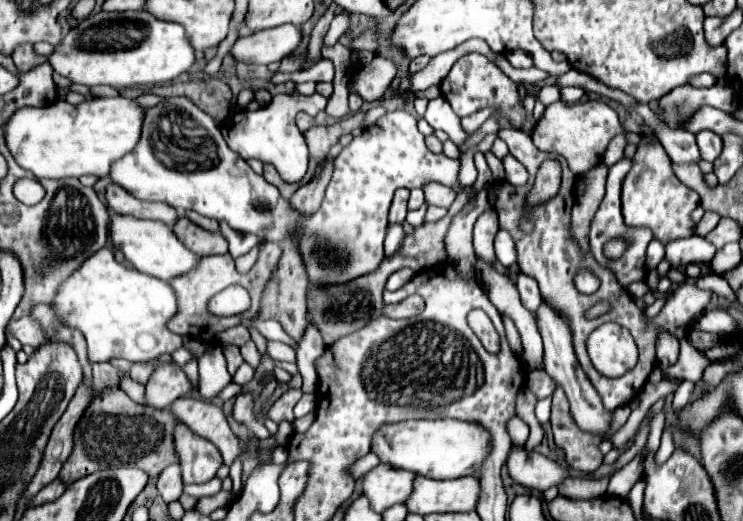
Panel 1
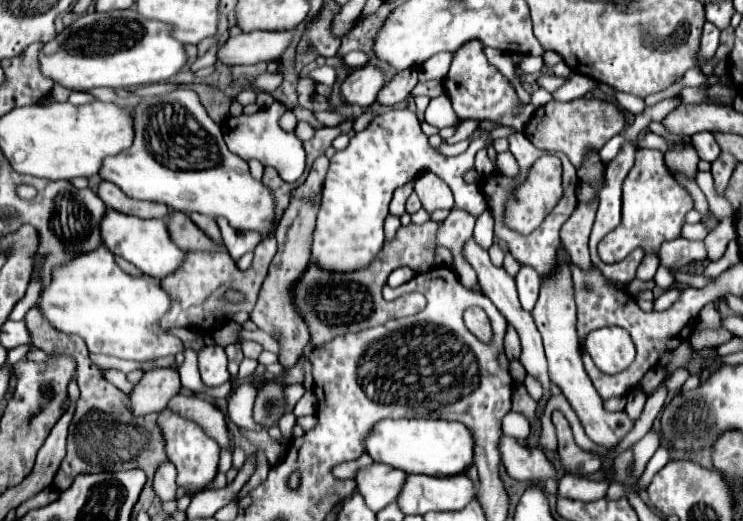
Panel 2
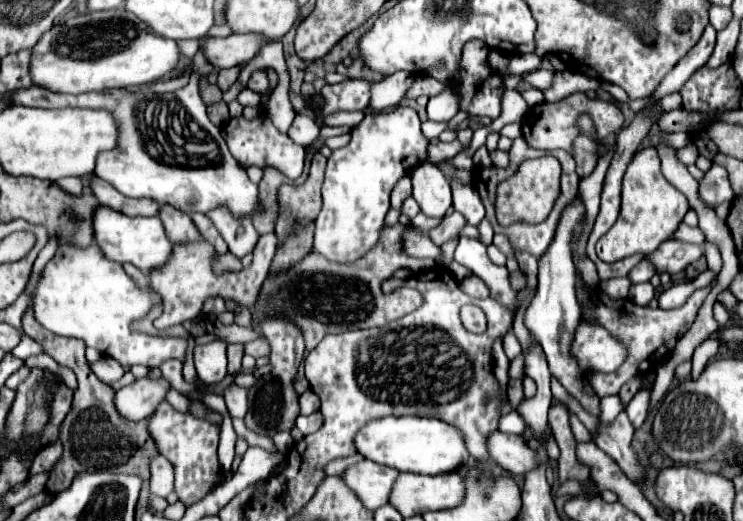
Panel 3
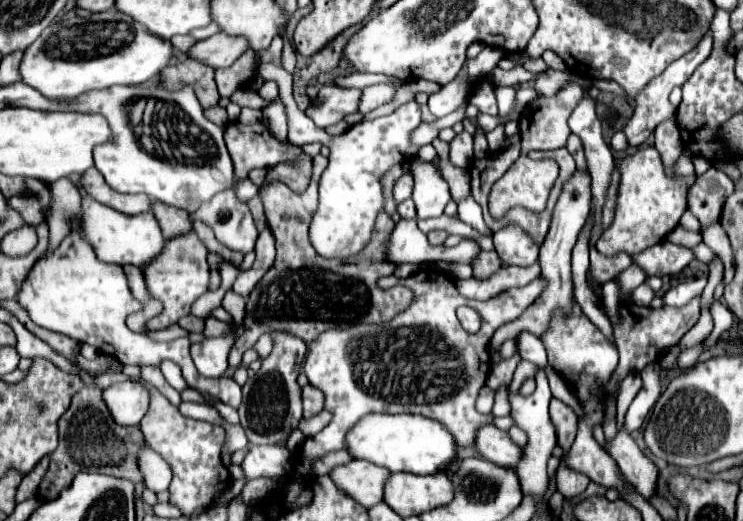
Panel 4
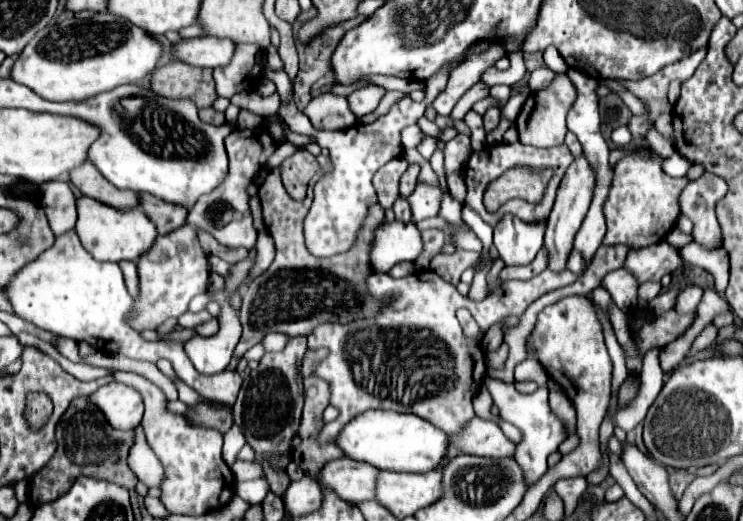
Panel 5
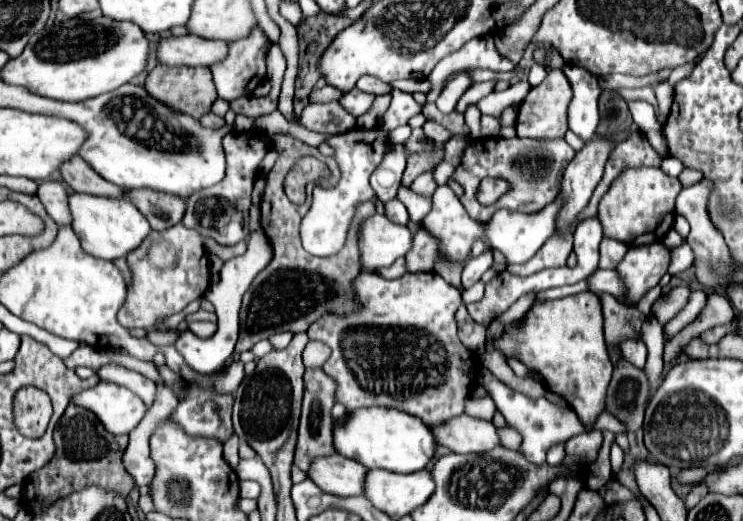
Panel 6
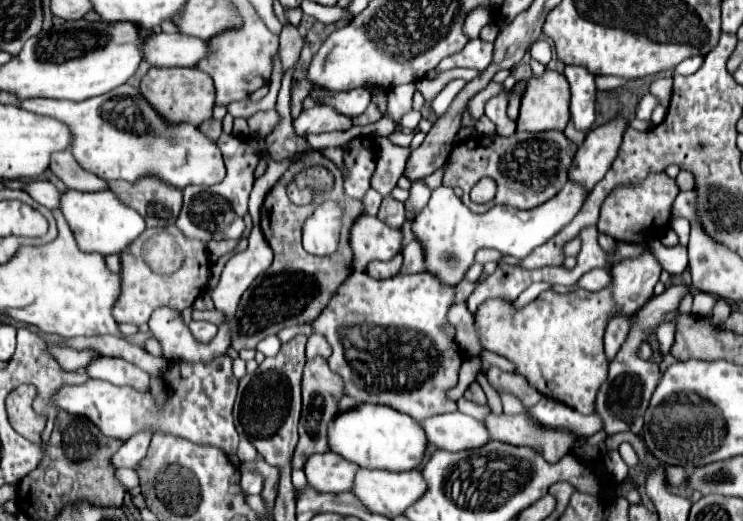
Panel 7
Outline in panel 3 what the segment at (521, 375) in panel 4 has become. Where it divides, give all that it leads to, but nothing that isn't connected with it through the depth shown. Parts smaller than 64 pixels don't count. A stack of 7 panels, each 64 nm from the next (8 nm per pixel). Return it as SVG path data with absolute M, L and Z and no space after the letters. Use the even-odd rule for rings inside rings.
M522 378L508 382L508 400L510 400L510 404L512 404L512 410L516 410L516 408L522 404L522 400L524 400Z

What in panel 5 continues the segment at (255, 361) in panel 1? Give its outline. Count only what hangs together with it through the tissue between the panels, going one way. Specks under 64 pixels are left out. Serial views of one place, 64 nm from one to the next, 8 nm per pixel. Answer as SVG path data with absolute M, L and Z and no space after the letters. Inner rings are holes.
M270 332L270 334L266 334L266 336L262 338L262 346L264 346L266 352L272 352L272 350L280 350L280 348L284 348L286 340L288 340L288 336L284 336L284 334L276 334L276 332Z

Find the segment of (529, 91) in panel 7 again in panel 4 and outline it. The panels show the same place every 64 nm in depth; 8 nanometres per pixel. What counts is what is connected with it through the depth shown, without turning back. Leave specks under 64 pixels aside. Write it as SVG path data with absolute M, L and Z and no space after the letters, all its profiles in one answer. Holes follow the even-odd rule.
M570 84L568 88L564 88L564 92L560 92L560 96L554 98L546 98L540 96L534 102L530 102L526 106L526 110L522 112L518 124L520 124L520 138L522 138L522 150L530 152L530 150L554 150L554 148L564 148L570 136L570 128L568 128L568 118L574 112L576 104L584 98L584 92L578 84Z

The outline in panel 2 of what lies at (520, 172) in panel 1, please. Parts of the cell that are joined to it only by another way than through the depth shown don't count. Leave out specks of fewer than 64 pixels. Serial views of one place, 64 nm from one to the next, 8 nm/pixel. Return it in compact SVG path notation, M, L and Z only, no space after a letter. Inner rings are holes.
M502 152L496 156L496 162L498 162L498 168L504 176L508 178L516 178L520 174L520 168L518 168L518 162L514 160L514 156L510 152Z

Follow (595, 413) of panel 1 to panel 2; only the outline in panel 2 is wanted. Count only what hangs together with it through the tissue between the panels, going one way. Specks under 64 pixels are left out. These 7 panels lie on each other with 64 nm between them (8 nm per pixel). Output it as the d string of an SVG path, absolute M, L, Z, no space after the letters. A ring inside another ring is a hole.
M564 272L564 276L560 276L560 284L552 284L552 288L544 288L544 284L542 284L540 298L536 302L536 308L532 310L536 328L540 330L542 340L544 340L550 382L560 388L576 412L586 436L592 442L612 450L628 434L628 430L634 424L626 412L608 412L604 408L600 394L592 386L584 369L582 358L580 358L578 336L576 336L576 308L572 308L572 296L568 296L568 292L572 292L572 280L570 280L568 272Z

